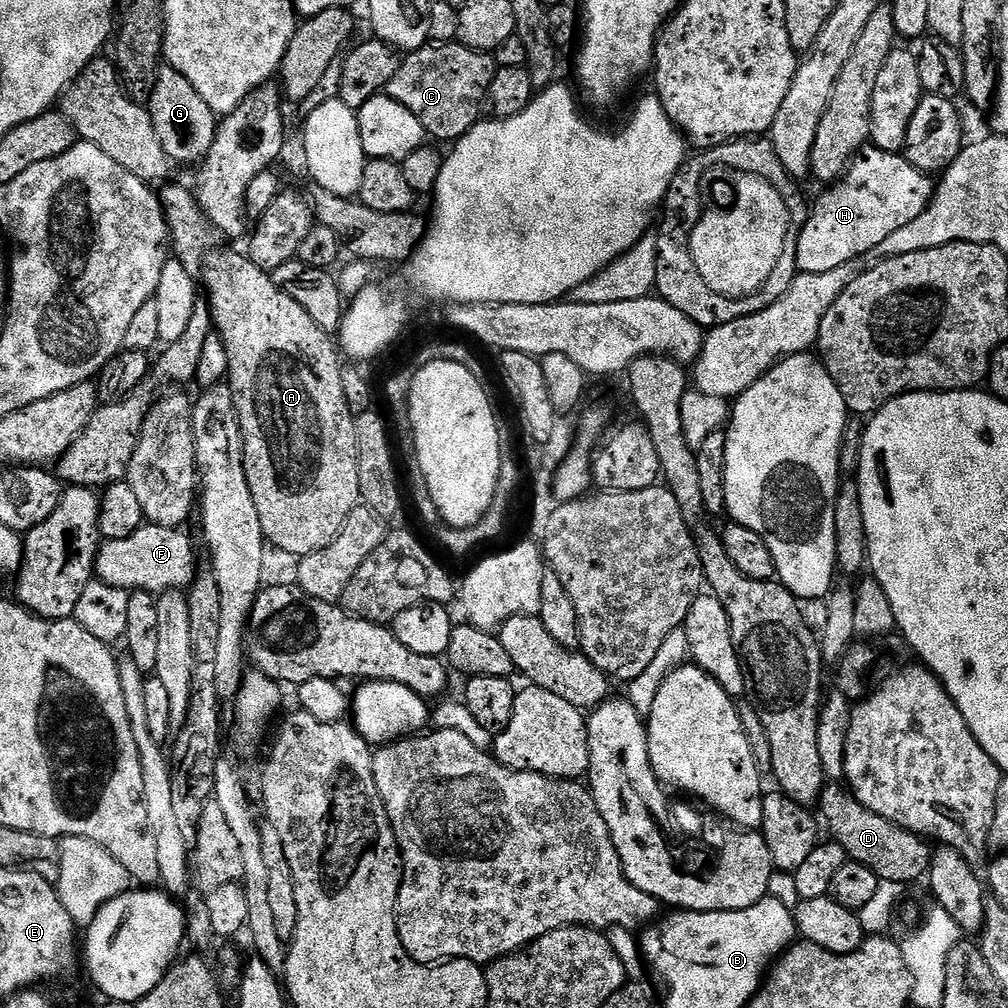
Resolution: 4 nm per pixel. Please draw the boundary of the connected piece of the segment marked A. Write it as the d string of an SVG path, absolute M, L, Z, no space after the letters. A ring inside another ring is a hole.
M165 183L161 187L165 188L159 189L158 192L160 202L164 205L164 217L168 223L170 248L174 253L175 259L180 260L182 266L186 266L188 273L194 278L198 277L203 291L204 288L208 291L206 299L209 308L212 310L212 322L215 331L226 342L226 354L230 358L226 383L228 389L232 391L234 406L240 419L240 433L244 439L246 482L250 486L250 494L254 498L254 506L258 506L258 522L262 522L264 539L271 547L273 544L278 551L285 552L286 555L293 556L293 558L314 554L314 550L322 550L324 547L330 546L330 542L334 542L334 538L338 538L346 518L356 509L356 505L361 503L360 483L358 482L356 417L353 416L350 406L346 402L346 394L342 390L342 356L338 351L337 341L329 333L324 332L322 326L318 326L318 322L314 322L314 318L310 318L310 314L306 314L306 310L302 310L302 306L298 306L298 302L294 302L294 298L290 298L290 294L278 290L278 286L274 286L271 275L262 271L258 266L254 266L252 259L243 251L223 252L220 248L212 248L211 242L208 241L210 225L204 217L204 211L200 209L200 204L196 200L195 191L189 185L187 188L184 184L172 183Z

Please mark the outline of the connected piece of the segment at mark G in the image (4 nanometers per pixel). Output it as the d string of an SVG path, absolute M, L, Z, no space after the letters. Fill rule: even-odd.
M161 67L156 74L154 90L147 98L146 107L152 113L158 142L162 142L162 150L166 150L173 165L199 165L207 159L216 138L218 113L210 110L206 102L202 102L202 94L198 94L198 90L194 90L194 86L190 86L190 82L186 82L186 78L178 74L178 70Z

